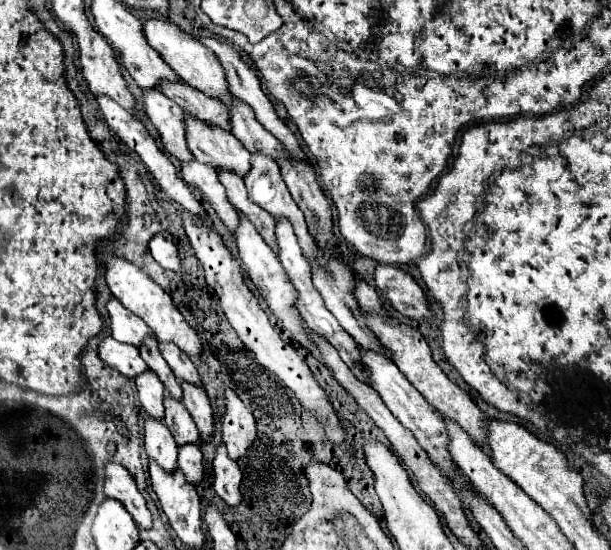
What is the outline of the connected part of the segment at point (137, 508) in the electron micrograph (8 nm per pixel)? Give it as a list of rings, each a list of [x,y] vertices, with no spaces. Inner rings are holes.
[[[113,460],[105,464],[105,494],[123,502],[123,506],[141,528],[151,528],[151,512],[147,510],[145,498],[137,490],[133,476]]]

